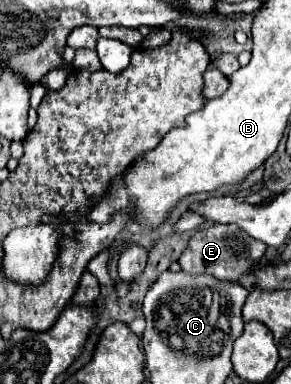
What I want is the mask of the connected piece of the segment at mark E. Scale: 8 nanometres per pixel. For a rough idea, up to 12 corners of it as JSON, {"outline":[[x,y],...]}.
{"outline":[[238,225],[198,229],[178,259],[190,275],[238,281],[264,243]]}

